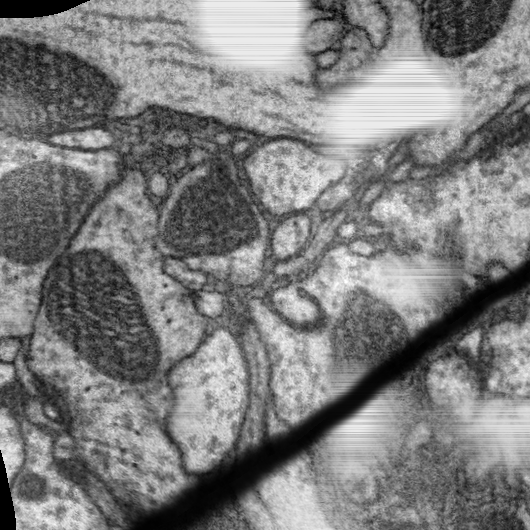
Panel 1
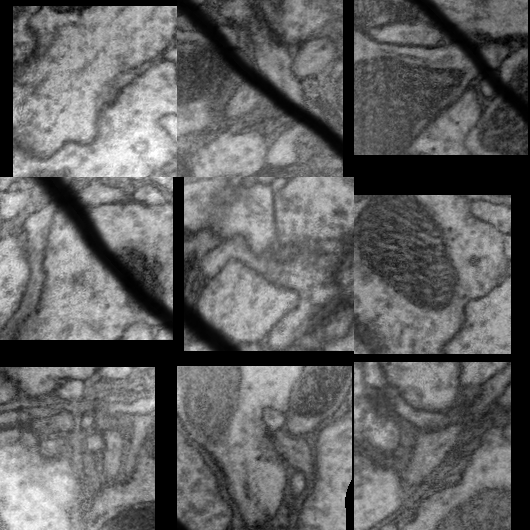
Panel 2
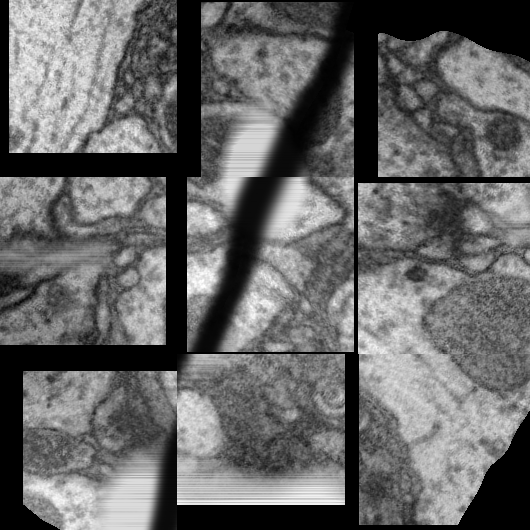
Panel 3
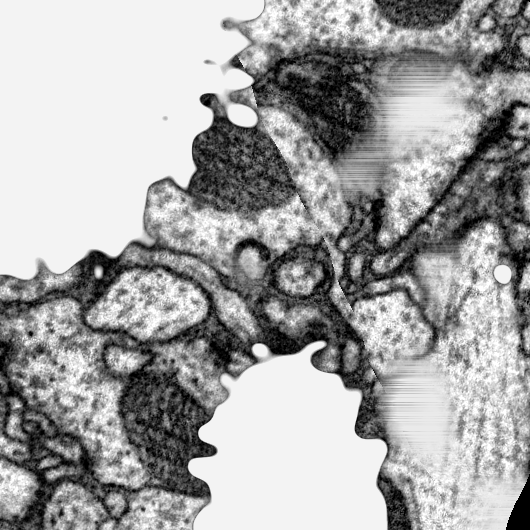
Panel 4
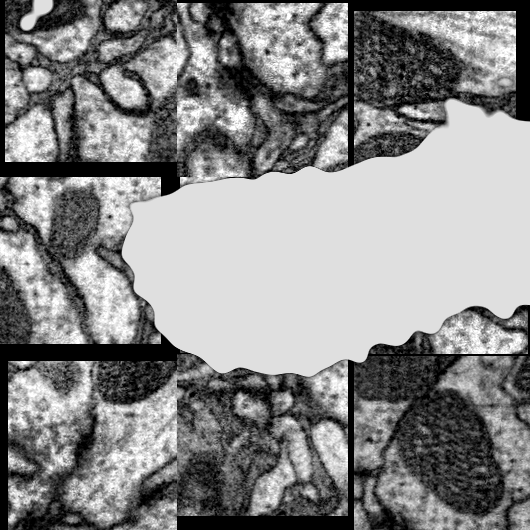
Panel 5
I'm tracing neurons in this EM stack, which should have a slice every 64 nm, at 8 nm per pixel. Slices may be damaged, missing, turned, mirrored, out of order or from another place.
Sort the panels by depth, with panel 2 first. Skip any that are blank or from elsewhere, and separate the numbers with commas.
2, 5, 1, 3, 4

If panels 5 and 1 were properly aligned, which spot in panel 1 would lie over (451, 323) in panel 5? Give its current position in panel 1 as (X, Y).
(265, 156)

